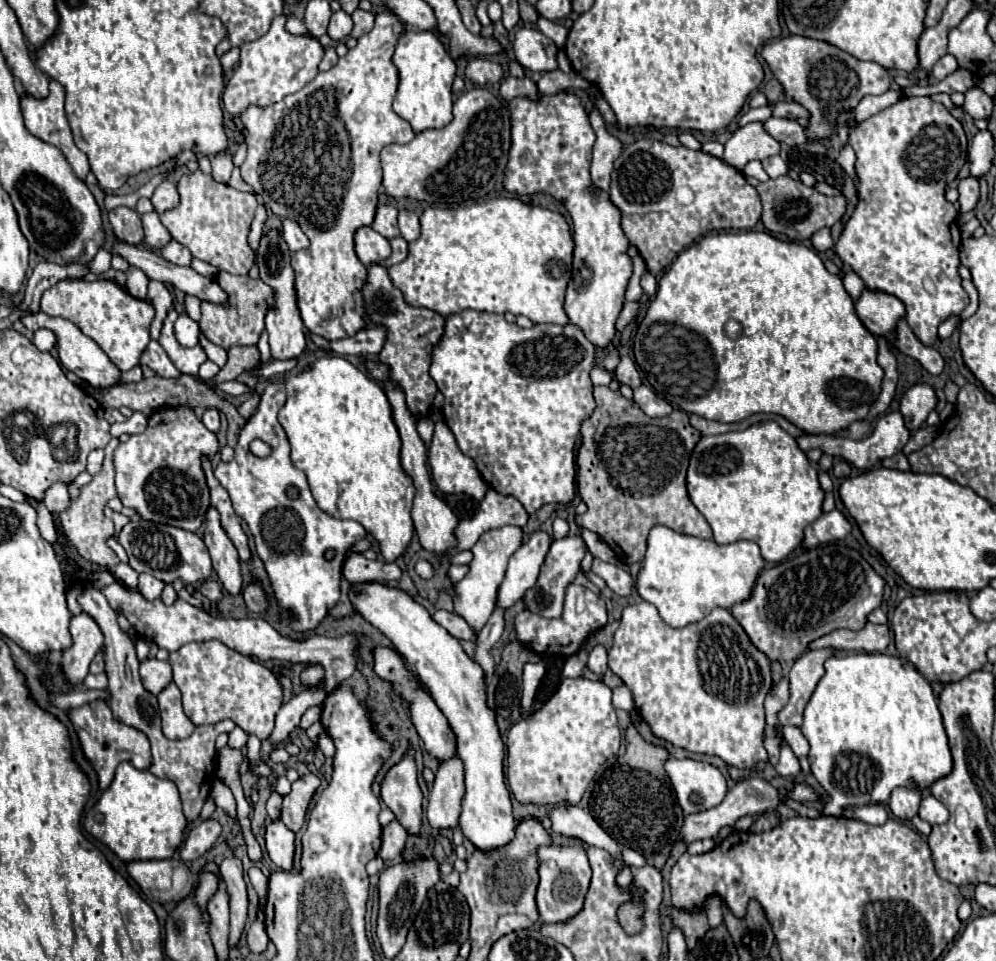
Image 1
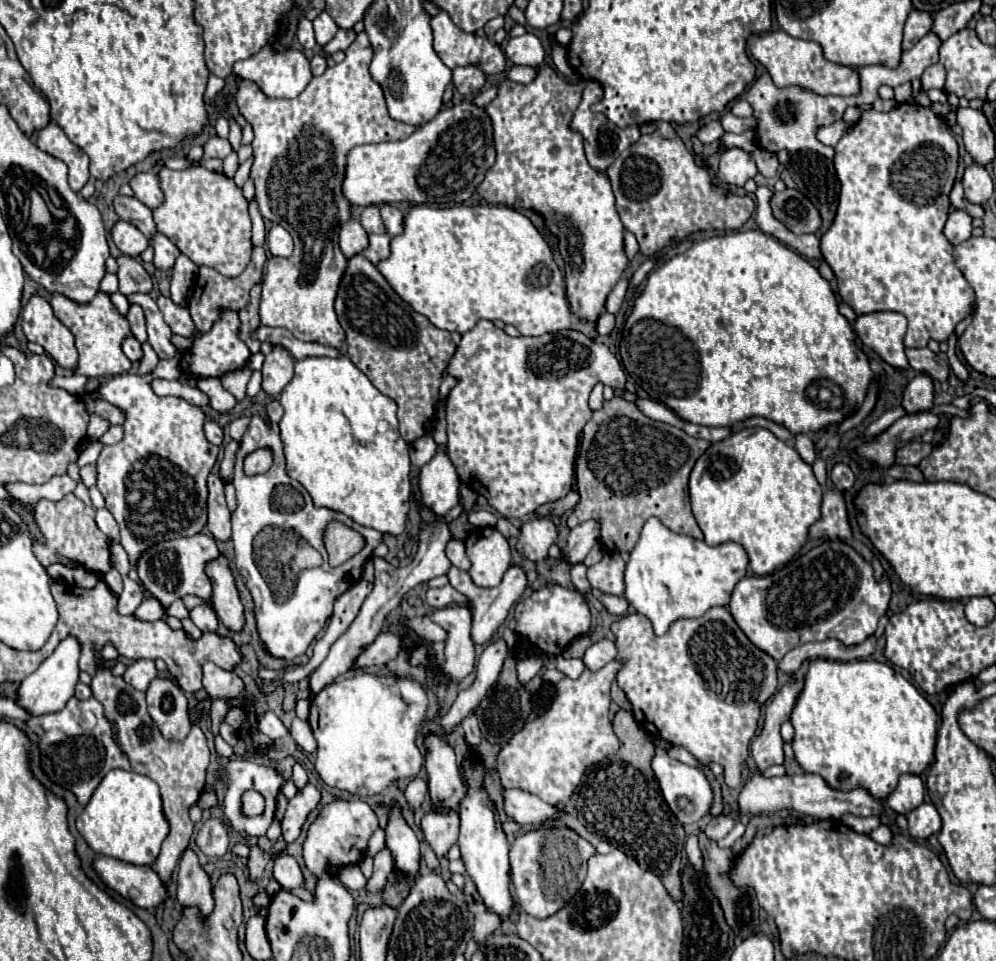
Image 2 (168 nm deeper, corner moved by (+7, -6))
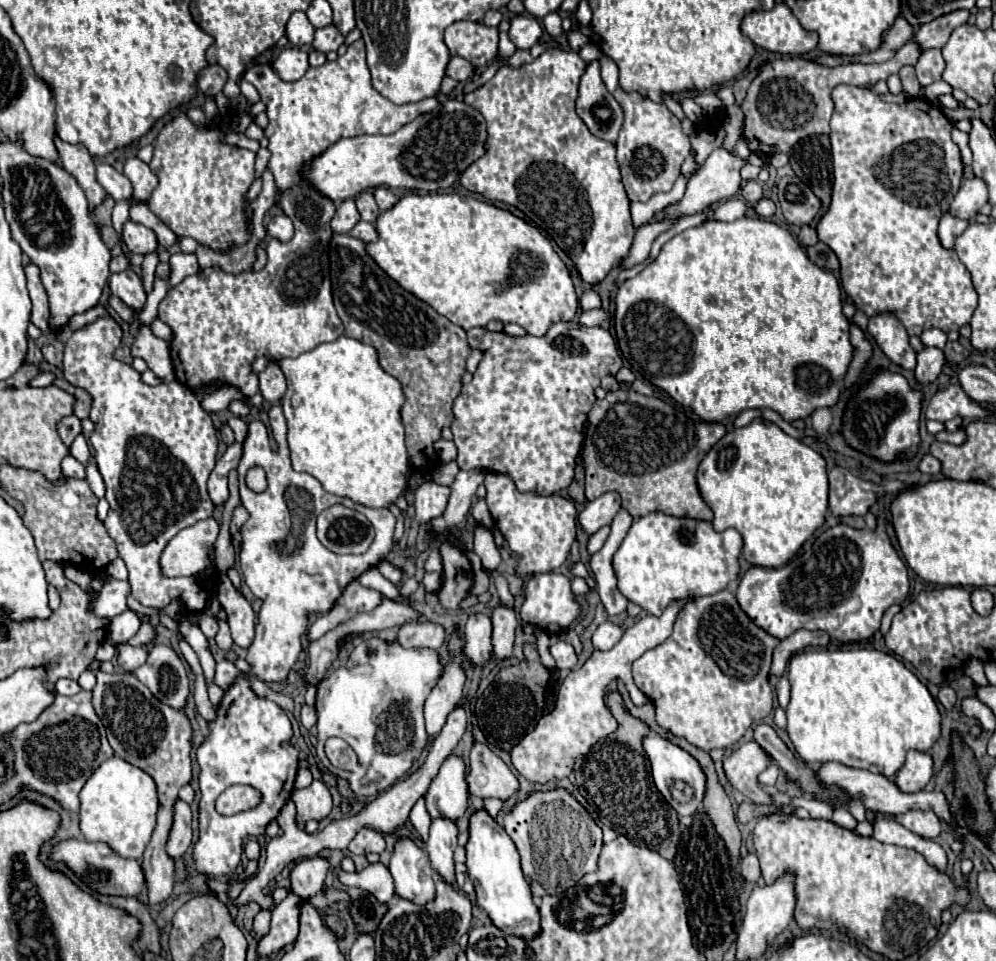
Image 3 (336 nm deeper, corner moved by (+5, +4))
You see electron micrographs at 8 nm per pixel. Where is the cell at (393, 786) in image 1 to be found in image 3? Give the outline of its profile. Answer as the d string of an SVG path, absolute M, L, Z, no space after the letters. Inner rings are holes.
M398 839L392 859L390 873L394 877L396 895L410 899L412 903L428 903L434 899L432 867L426 851L416 847L412 839Z

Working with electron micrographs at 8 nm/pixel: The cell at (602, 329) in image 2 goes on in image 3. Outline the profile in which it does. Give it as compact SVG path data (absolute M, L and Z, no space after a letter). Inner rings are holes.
M592 309L592 311L586 311L580 315L580 325L598 327L604 323L604 319L606 319L606 313L602 309Z

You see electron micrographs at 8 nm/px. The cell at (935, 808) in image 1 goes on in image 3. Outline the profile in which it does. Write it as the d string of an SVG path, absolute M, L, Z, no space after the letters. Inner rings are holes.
M908 811L904 815L898 815L896 821L924 839L934 839L942 831L942 825L932 811Z

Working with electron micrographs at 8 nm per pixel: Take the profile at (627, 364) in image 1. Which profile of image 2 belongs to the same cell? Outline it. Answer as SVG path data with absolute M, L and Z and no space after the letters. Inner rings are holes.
M480 319L474 329L470 329L468 333L462 335L452 361L448 361L448 365L446 365L446 375L452 375L458 379L456 387L448 393L448 399L446 399L446 423L448 423L448 429L446 429L448 431L448 445L446 447L448 447L450 461L454 463L462 483L466 483L478 495L486 497L488 505L494 507L500 515L504 515L508 519L524 519L530 513L534 513L540 505L552 503L560 497L566 497L572 491L578 435L588 421L588 413L582 413L582 411L590 409L588 405L590 391L592 391L594 383L598 383L598 381L602 381L604 385L610 385L614 391L624 389L624 383L626 383L626 372L620 361L610 353L610 349L602 343L594 343L592 339L588 339L586 335L582 335L576 329L564 329L558 333L544 333L540 337L510 337L502 329L494 327L492 321L486 321L486 319Z

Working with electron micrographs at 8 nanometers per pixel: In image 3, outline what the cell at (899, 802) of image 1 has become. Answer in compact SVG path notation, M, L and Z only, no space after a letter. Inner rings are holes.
M908 751L904 767L896 775L896 785L906 793L914 793L928 785L932 773L934 773L934 763L928 753Z

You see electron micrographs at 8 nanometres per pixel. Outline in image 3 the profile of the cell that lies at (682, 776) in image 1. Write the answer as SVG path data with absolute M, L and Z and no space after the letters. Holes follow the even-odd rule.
M650 731L644 737L644 751L650 759L652 779L656 777L654 785L664 795L666 803L670 803L670 807L674 807L674 811L680 815L694 815L696 809L700 807L700 803L704 799L704 791L706 791L706 775L702 773L702 767L698 765L698 761L690 753L680 749L678 745L656 735L654 731Z

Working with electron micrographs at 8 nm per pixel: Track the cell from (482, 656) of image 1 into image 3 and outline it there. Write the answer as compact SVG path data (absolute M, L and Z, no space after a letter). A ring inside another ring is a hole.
M474 743L472 747L466 783L468 793L474 797L496 797L504 801L518 791L518 779L510 767L482 743Z

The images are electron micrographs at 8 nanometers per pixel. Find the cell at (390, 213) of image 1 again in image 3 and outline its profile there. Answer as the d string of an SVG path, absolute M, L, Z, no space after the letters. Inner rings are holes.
M370 189L362 191L360 195L356 195L356 199L354 199L354 201L356 201L356 209L358 209L358 213L360 213L362 221L374 223L380 211L378 211L378 207L376 207L376 201L374 201L372 191L370 191Z

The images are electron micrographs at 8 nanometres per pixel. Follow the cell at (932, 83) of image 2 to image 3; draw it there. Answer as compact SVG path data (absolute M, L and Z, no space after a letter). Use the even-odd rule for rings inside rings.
M928 49L920 55L918 63L914 65L916 67L916 75L918 75L918 81L922 87L938 81L942 77L942 71L944 71L944 59L942 59L942 51L940 49Z

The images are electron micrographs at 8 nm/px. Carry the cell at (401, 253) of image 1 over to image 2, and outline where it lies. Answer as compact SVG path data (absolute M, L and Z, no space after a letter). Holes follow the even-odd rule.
M370 235L370 245L368 249L364 249L362 255L370 263L378 265L384 257L388 257L388 253L390 253L390 237L388 235Z

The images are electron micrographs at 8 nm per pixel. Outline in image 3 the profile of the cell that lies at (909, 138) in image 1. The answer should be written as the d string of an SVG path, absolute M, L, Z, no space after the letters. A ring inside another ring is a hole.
M838 85L832 91L832 101L834 101L834 113L832 113L832 121L830 121L830 143L832 143L832 161L834 161L834 185L832 185L830 207L822 215L820 223L816 225L816 231L818 231L818 239L822 243L826 243L836 253L836 257L840 259L840 265L842 265L840 281L842 281L844 291L854 301L856 309L864 311L868 317L876 317L880 313L890 313L890 315L898 317L902 321L902 325L906 327L908 335L922 335L922 331L932 329L932 327L938 327L946 333L948 331L958 331L962 325L966 325L972 319L972 313L978 305L978 295L972 287L970 273L966 271L966 267L958 259L956 251L954 249L944 249L938 241L938 235L936 235L938 221L946 213L946 209L950 207L954 195L958 193L958 187L960 187L960 181L962 181L962 175L964 175L960 149L950 137L950 129L952 129L950 121L944 117L944 113L936 105L932 105L926 99L912 97L902 105L886 103L872 89L866 89L866 87Z

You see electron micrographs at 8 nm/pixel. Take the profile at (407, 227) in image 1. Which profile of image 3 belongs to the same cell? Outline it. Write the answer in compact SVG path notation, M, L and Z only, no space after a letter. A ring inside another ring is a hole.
M376 187L376 189L374 189L374 199L376 199L376 205L378 205L380 211L390 209L390 207L398 201L398 199L394 197L394 193L392 193L390 189L386 189L386 187Z

